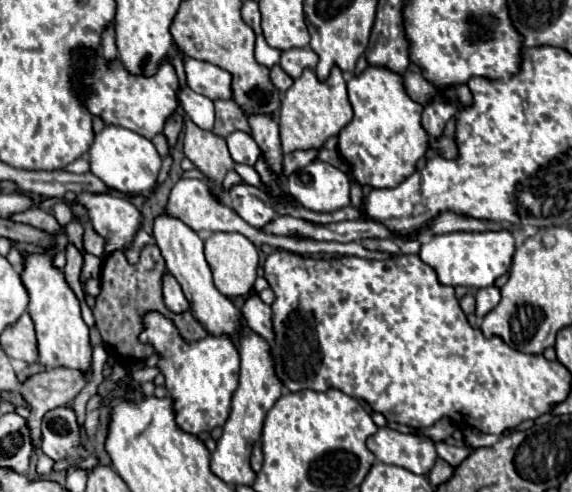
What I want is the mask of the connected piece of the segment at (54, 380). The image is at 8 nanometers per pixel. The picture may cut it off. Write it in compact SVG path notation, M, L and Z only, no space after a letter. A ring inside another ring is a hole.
M51 368L37 372L21 382L21 396L29 404L31 414L27 416L27 428L31 428L33 452L41 440L39 426L41 418L49 408L69 404L81 388L87 384L87 376L69 368Z

